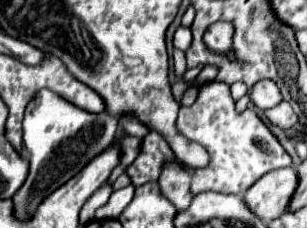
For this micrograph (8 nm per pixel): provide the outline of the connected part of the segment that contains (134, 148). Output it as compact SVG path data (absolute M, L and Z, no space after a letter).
M127 136L120 141L122 148L122 158L120 164L112 171L105 184L112 184L118 176L135 160L140 153L142 140L134 136Z

